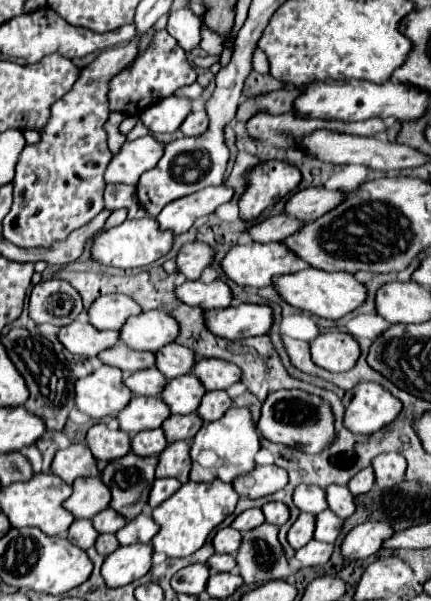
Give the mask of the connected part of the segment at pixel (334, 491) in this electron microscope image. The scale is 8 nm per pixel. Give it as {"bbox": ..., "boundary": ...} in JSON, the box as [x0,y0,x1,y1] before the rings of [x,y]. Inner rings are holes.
{"bbox":[327,486,355,518],"boundary":[[[329,486],[327,490],[327,502],[329,502],[329,508],[339,516],[339,518],[349,518],[353,512],[355,512],[355,500],[353,500],[353,494],[349,492],[347,486]]]}

